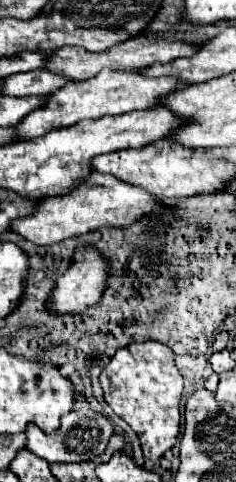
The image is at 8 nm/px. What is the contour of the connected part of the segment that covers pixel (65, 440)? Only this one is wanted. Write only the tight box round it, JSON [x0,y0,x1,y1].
[25,412,113,464]

